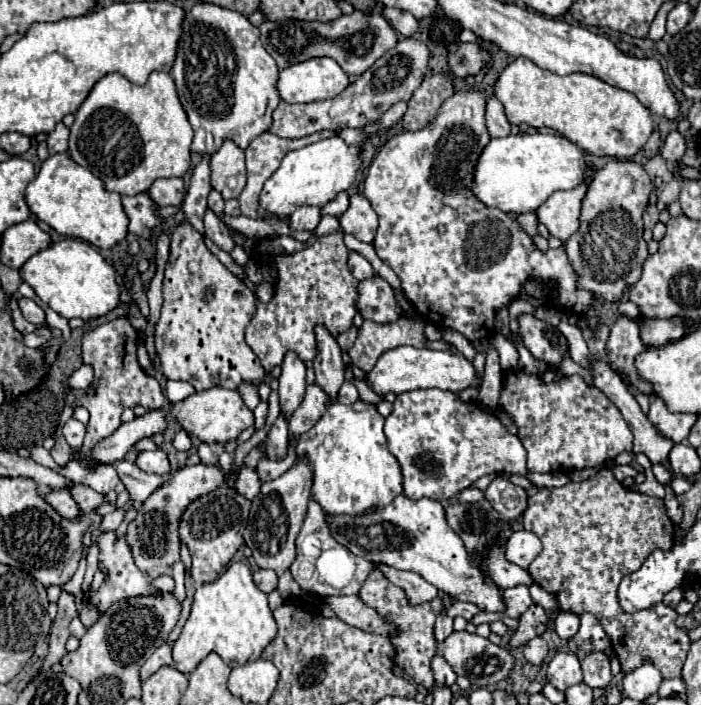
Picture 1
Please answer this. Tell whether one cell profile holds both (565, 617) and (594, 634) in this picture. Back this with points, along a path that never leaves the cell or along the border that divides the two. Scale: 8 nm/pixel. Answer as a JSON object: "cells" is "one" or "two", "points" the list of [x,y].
{"cells":"two","points":[[565,642],[568,639],[574,637],[574,635],[578,633],[578,631],[580,630],[579,616]]}

